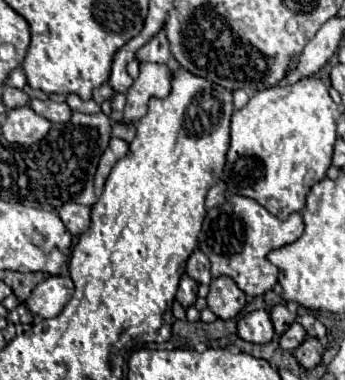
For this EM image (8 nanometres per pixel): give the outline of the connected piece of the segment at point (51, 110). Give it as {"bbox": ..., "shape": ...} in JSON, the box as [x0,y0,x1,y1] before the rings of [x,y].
{"bbox":[32,99,70,123],"shape":[[[32,99],[32,109],[46,117],[48,121],[52,123],[68,123],[68,117],[70,117],[70,107],[66,103],[56,103],[56,101],[40,101],[40,99]]]}

